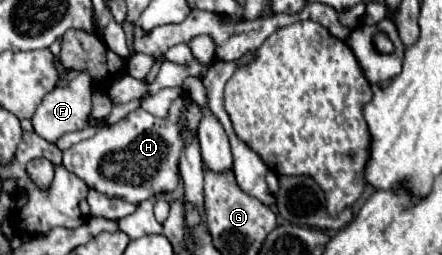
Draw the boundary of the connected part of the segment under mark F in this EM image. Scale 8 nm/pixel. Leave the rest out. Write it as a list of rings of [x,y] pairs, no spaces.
[[[72,70],[67,73],[62,72],[56,88],[48,96],[44,96],[44,100],[40,102],[40,106],[36,108],[36,112],[32,116],[34,132],[48,142],[56,142],[66,132],[74,132],[74,130],[80,130],[80,128],[86,128],[88,124],[92,124],[92,122],[88,122],[90,96],[92,96],[90,84],[92,82],[90,82],[90,76],[86,72]]]

